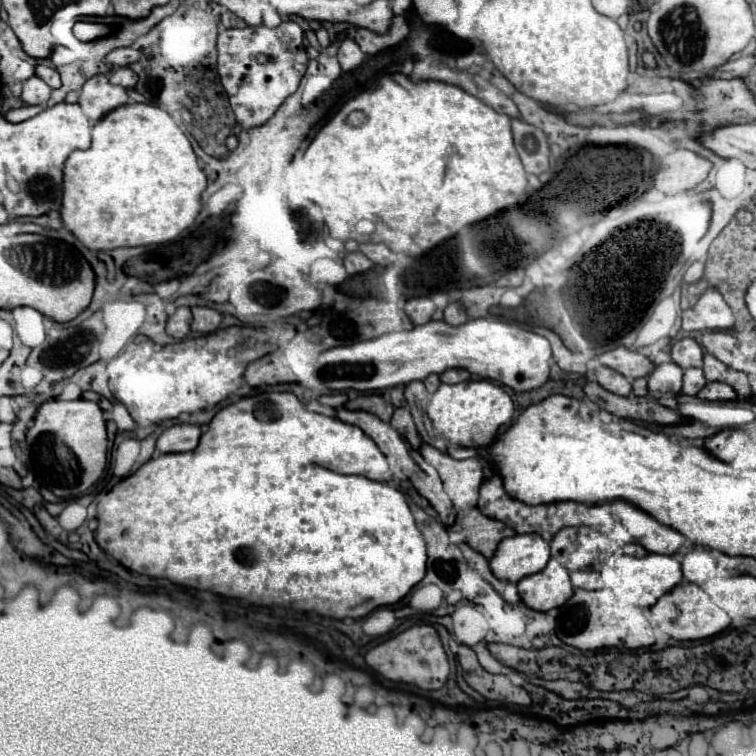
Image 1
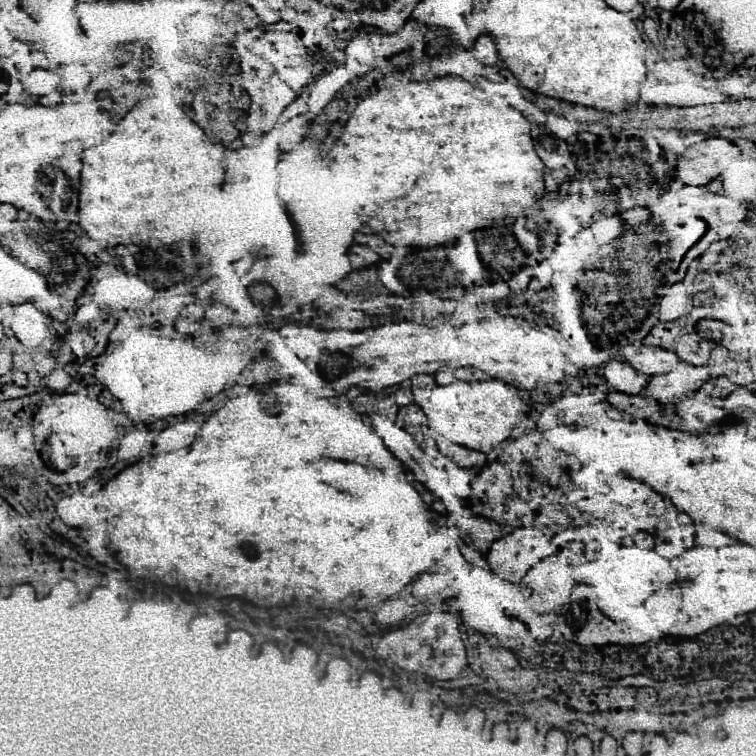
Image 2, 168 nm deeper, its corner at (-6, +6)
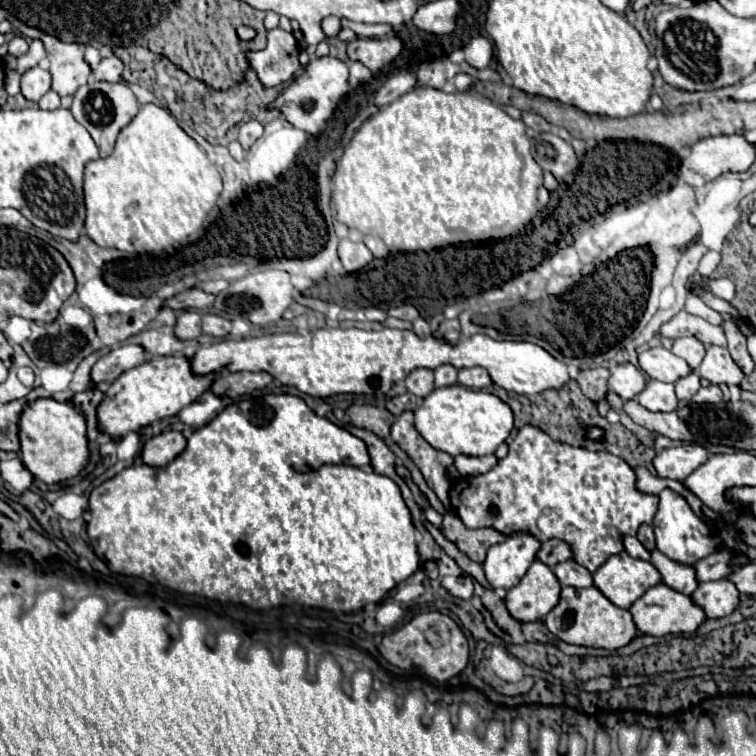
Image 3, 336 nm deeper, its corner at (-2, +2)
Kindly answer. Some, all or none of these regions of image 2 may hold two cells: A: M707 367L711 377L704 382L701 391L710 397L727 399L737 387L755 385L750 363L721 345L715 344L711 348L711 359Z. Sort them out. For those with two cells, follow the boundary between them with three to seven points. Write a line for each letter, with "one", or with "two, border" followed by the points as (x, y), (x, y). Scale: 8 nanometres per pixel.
A: two, border (711, 377), (726, 376), (737, 386)

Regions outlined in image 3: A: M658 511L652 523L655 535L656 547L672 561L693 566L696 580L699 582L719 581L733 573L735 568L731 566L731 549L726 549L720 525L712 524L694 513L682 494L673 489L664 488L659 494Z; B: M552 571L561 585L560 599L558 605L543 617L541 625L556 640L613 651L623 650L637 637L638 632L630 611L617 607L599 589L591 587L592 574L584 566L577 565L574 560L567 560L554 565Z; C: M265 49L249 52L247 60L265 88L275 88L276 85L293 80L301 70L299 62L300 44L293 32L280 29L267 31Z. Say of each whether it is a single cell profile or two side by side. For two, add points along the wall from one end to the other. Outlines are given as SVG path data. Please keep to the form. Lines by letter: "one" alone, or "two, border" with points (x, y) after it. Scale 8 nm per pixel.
A: two, border (725, 549), (717, 550), (700, 558), (693, 566)
B: two, border (561, 586), (576, 586), (590, 587)
C: one

